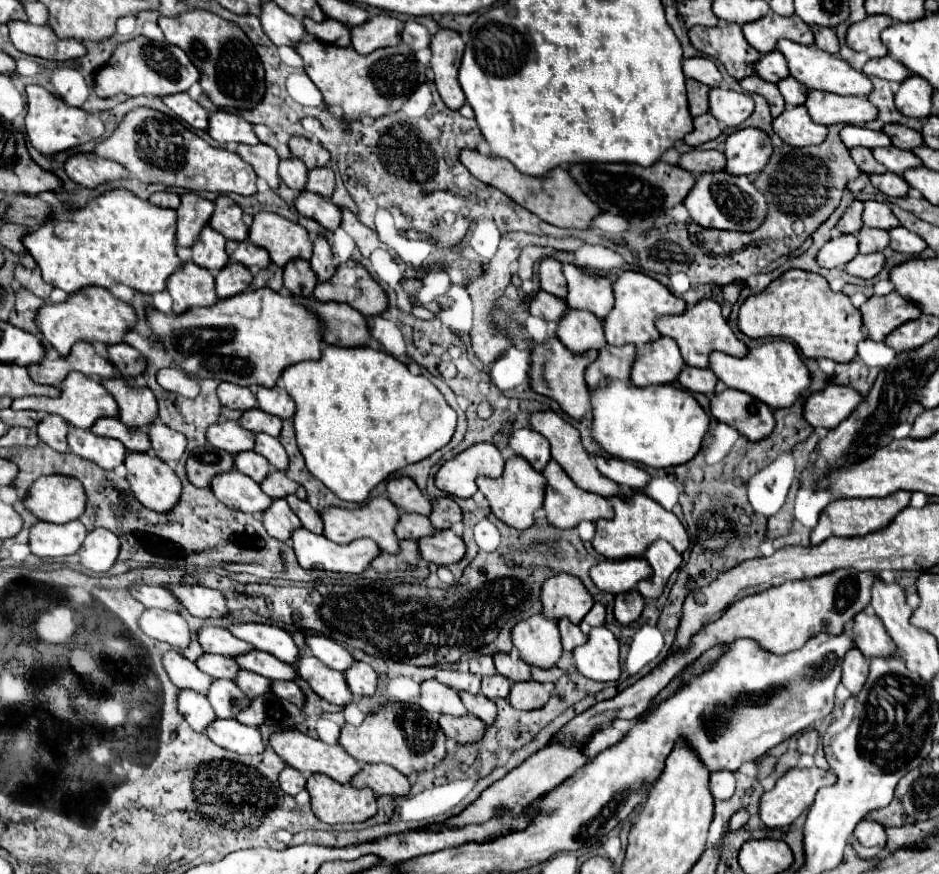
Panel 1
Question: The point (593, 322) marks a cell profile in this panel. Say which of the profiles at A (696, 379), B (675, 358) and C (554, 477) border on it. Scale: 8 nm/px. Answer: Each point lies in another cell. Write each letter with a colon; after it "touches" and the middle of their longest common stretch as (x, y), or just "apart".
A: apart
B: apart
C: apart

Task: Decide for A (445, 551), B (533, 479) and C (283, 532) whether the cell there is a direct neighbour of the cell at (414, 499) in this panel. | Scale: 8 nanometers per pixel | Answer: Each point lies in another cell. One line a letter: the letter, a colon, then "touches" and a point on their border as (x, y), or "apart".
A: apart
B: apart
C: apart

